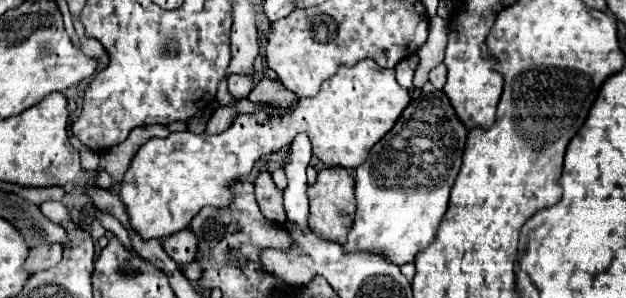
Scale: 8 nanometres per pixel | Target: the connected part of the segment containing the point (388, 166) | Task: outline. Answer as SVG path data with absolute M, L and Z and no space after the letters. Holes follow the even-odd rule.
M426 83L420 99L418 109L406 109L394 129L370 149L366 163L356 169L356 215L344 247L346 251L382 249L392 263L404 265L414 261L436 237L448 211L450 187L460 171L468 129L458 119L444 91ZM406 163L420 165L424 173L394 173Z

